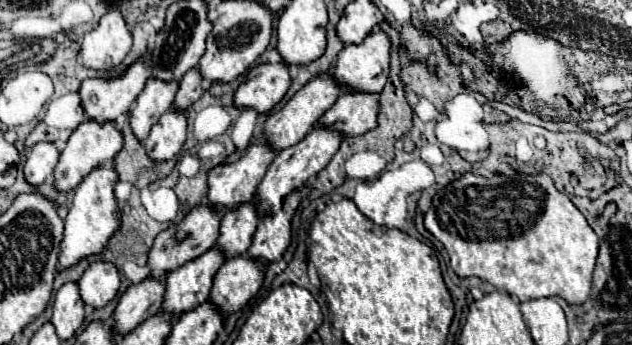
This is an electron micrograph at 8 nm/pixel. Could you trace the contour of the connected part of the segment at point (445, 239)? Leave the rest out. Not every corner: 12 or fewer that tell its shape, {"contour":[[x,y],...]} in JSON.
{"contour":[[468,172],[424,226],[458,278],[584,304],[600,238],[544,172]]}

